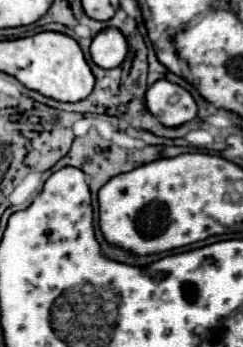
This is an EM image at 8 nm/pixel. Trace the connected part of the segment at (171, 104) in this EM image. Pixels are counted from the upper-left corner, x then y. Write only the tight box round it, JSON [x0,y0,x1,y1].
[146,80,196,126]

